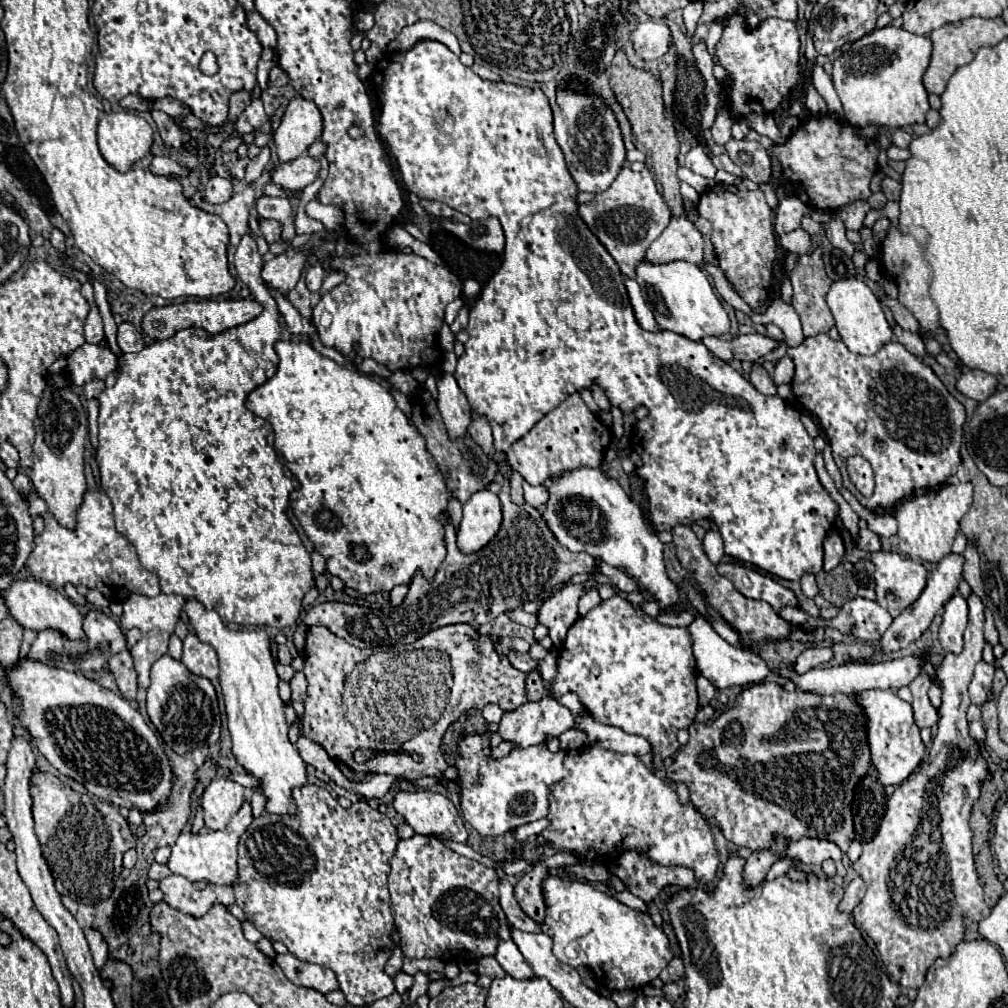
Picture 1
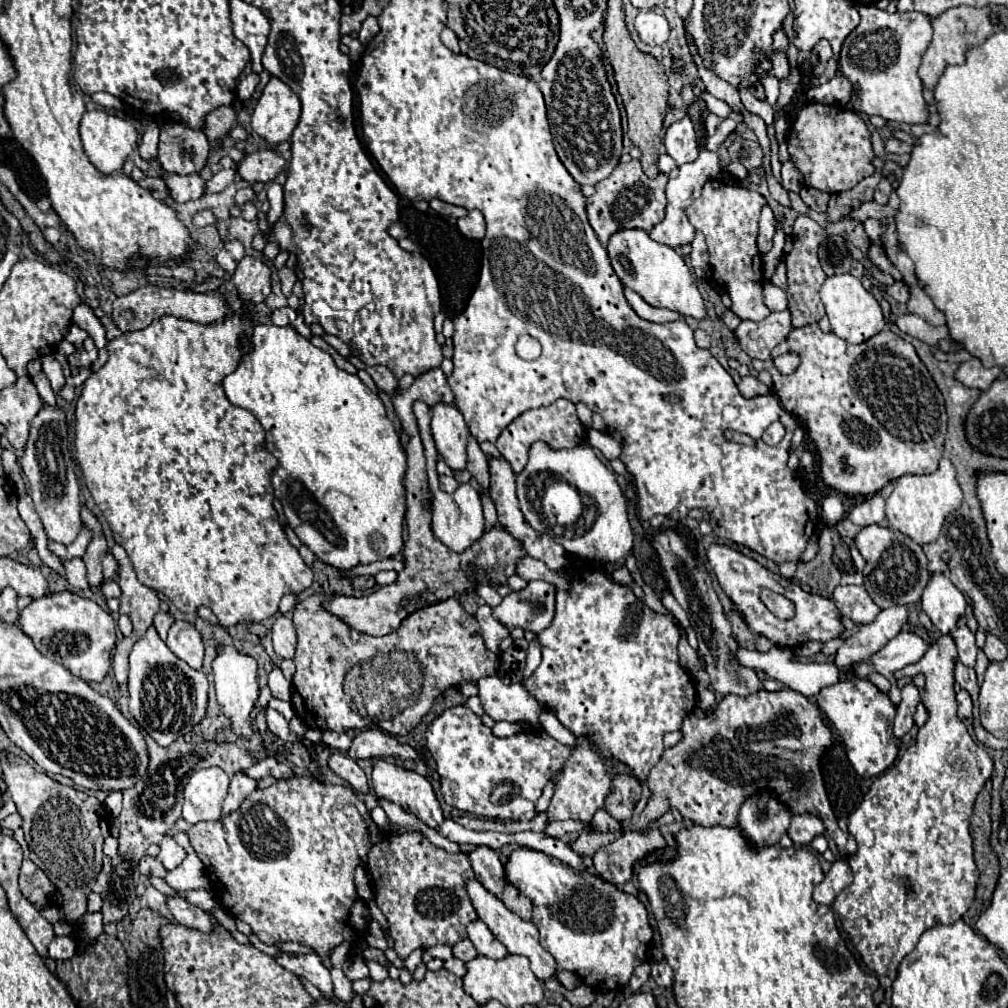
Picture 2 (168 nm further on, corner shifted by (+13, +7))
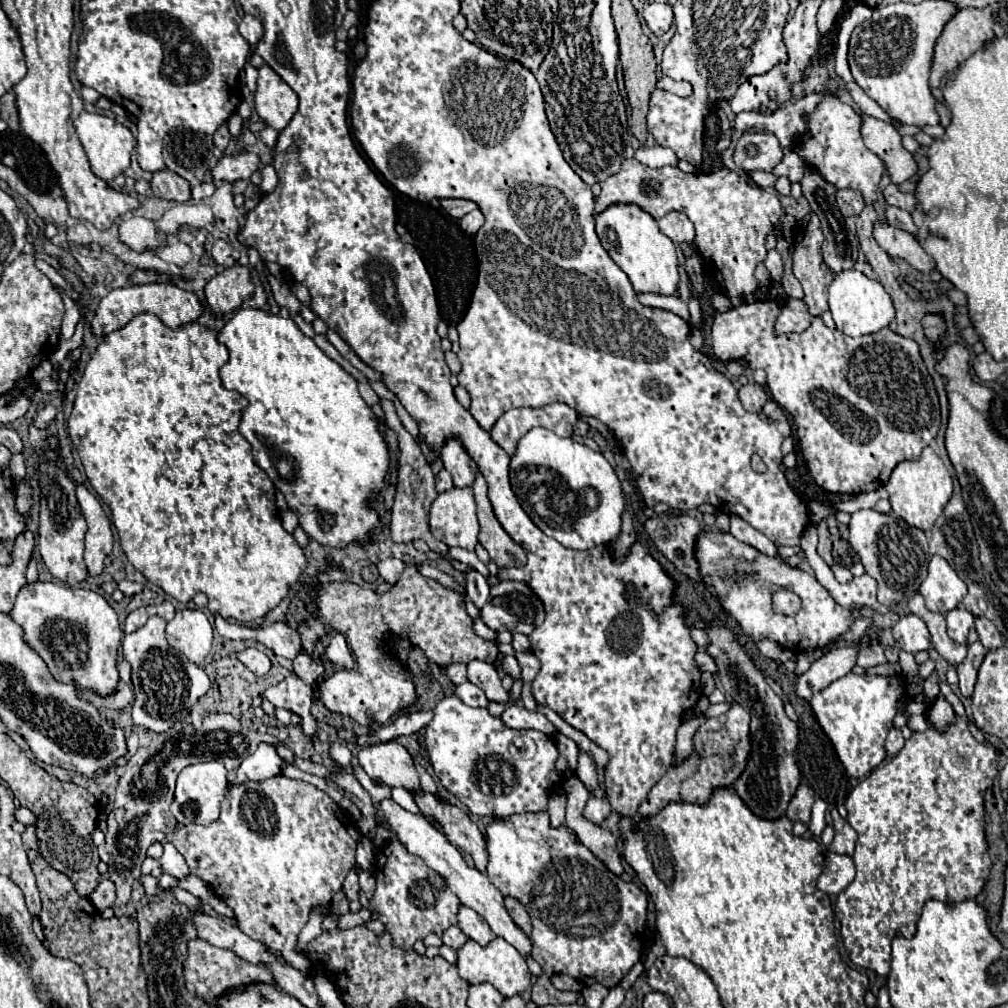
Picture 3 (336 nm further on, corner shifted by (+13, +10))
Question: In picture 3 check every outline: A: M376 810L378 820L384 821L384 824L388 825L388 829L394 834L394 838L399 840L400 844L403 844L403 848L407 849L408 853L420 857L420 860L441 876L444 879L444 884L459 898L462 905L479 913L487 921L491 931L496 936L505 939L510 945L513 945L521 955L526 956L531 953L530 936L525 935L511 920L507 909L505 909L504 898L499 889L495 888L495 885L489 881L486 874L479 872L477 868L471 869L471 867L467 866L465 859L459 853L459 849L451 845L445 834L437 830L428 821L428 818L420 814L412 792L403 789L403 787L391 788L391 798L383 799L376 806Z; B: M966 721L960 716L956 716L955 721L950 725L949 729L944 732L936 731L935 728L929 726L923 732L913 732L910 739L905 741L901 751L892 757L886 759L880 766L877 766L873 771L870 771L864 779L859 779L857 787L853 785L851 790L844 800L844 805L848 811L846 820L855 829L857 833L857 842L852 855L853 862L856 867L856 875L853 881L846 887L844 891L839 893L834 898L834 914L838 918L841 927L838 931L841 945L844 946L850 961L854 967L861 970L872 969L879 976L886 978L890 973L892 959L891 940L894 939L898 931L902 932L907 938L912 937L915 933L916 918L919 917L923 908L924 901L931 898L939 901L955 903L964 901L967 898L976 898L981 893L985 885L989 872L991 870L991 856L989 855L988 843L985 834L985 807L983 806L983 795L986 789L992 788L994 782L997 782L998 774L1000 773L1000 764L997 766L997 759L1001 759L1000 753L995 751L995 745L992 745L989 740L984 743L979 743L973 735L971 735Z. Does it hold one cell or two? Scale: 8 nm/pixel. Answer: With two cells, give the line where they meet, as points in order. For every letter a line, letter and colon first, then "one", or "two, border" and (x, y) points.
A: two, border (391, 798), (405, 809), (419, 814)
B: one

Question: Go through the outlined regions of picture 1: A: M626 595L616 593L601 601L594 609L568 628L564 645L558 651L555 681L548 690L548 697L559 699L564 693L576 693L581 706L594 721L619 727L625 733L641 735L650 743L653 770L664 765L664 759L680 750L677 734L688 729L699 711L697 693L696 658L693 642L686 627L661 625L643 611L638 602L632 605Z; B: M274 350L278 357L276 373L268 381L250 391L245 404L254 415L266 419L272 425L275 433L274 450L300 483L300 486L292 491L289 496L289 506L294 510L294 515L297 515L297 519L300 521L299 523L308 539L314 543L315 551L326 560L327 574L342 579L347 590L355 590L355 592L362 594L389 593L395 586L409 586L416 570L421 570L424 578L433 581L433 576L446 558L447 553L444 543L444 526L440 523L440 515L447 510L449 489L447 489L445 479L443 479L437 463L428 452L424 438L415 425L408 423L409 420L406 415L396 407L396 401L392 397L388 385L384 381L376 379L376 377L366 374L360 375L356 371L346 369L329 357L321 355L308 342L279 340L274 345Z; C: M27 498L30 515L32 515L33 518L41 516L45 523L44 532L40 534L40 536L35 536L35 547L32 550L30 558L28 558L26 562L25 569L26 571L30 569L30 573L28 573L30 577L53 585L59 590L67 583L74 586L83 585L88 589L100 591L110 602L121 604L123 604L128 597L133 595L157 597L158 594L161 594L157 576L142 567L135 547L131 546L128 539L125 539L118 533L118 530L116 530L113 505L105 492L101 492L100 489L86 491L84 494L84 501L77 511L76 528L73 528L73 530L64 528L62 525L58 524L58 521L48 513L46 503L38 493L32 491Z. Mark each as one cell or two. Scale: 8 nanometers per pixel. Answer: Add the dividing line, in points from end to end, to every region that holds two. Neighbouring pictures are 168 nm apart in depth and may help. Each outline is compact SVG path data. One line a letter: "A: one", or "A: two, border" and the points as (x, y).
A: one
B: one
C: one

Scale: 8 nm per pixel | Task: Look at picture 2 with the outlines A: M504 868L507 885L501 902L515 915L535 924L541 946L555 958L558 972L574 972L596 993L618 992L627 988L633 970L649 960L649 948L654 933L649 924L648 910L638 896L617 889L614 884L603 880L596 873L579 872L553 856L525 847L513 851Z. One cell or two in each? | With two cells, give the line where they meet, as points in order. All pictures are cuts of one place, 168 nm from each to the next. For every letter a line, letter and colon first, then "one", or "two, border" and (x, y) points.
A: two, border (507, 880), (530, 900), (532, 904), (532, 920)

